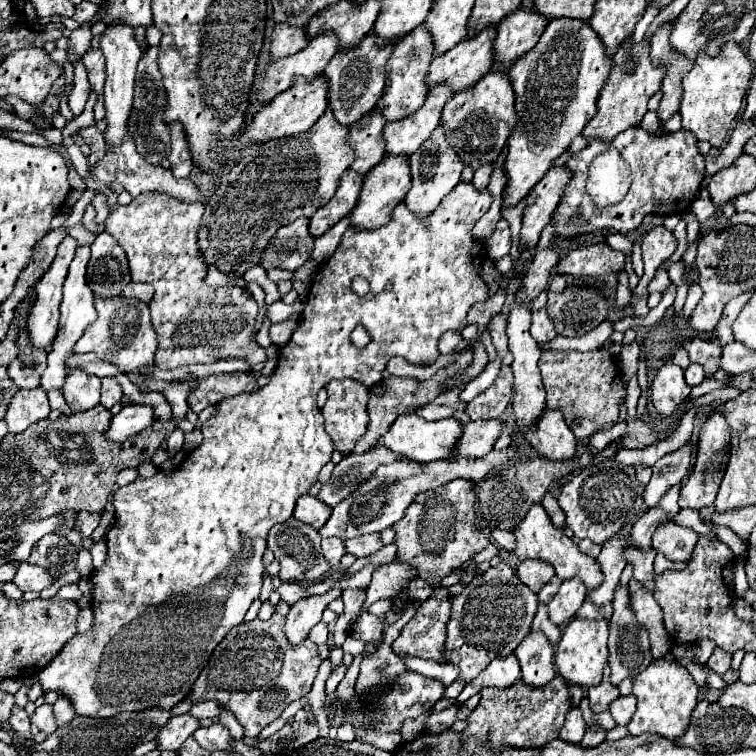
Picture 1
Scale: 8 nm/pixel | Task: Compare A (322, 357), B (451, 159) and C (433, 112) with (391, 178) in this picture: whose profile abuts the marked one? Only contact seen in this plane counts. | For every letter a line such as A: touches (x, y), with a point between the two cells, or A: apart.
A: touches (379, 226)
B: touches (411, 179)
C: touches (397, 155)

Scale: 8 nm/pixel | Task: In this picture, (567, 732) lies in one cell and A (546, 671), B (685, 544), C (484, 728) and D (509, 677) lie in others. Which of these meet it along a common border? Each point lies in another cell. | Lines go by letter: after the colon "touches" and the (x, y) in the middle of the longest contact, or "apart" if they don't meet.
A: apart
B: apart
C: touches (564, 720)
D: apart

